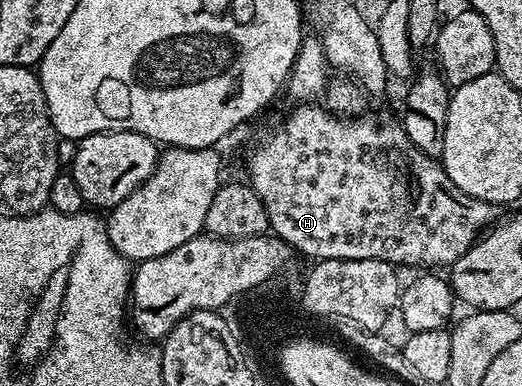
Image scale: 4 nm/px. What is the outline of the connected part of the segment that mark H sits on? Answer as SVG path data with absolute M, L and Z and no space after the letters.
M297 105L293 112L254 149L249 155L249 176L247 176L248 182L253 188L253 192L259 197L259 201L263 201L263 209L267 209L267 217L269 218L269 231L276 235L278 239L282 239L284 243L289 244L290 248L294 252L302 251L305 255L310 255L310 260L320 261L322 259L378 259L379 261L387 261L396 265L398 268L404 269L404 267L421 267L417 269L441 269L437 267L448 268L456 259L463 257L463 253L467 253L467 249L471 249L473 244L477 242L479 236L486 229L492 228L494 224L498 222L499 211L498 204L495 203L484 203L479 201L475 197L471 197L467 193L463 193L463 189L459 189L459 185L455 185L455 181L451 181L451 177L447 177L444 167L441 166L440 162L434 156L423 153L422 151L416 151L411 145L411 141L407 137L407 133L401 127L400 122L393 121L393 123L380 123L377 119L365 119L366 117L349 117L341 118L336 115L329 114L325 110L324 106L321 105Z

